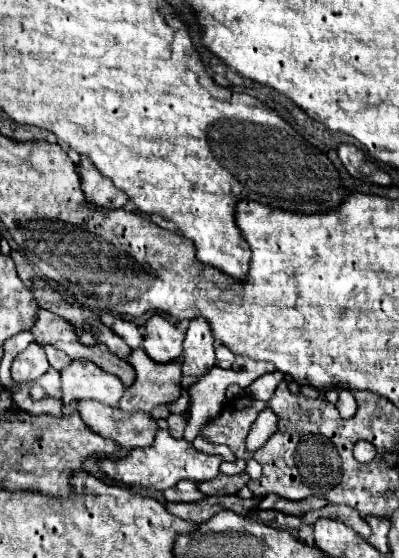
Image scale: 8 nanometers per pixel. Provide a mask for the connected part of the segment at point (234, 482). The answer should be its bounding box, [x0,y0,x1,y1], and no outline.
[196,474,250,496]

